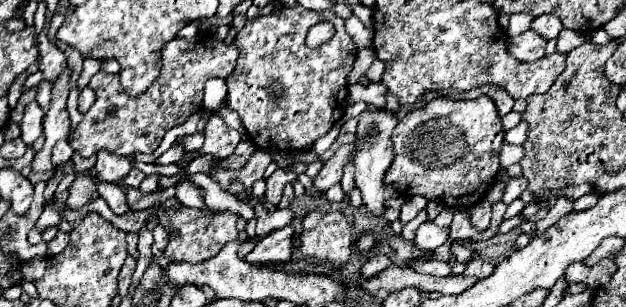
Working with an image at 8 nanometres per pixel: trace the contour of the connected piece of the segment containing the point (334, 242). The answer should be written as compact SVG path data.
M312 211L304 217L304 231L300 235L300 251L318 263L332 263L344 267L352 247L352 227L340 211L328 215Z

